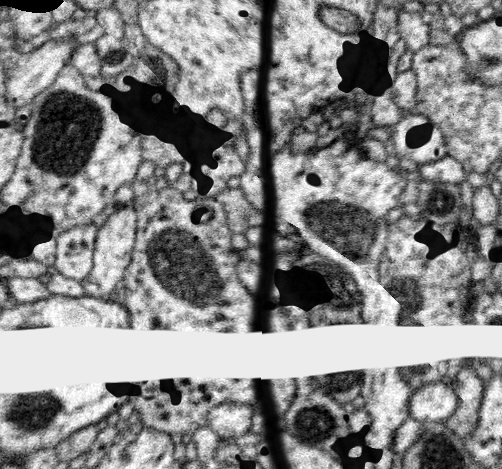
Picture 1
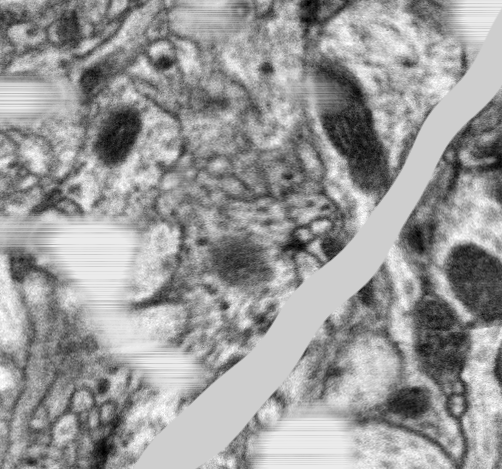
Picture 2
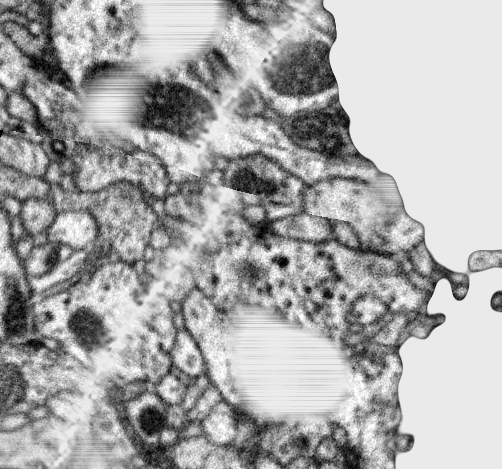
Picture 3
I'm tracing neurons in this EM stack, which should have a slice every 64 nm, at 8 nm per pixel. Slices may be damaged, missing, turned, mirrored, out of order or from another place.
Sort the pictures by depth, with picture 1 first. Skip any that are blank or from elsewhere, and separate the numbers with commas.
1, 2, 3

